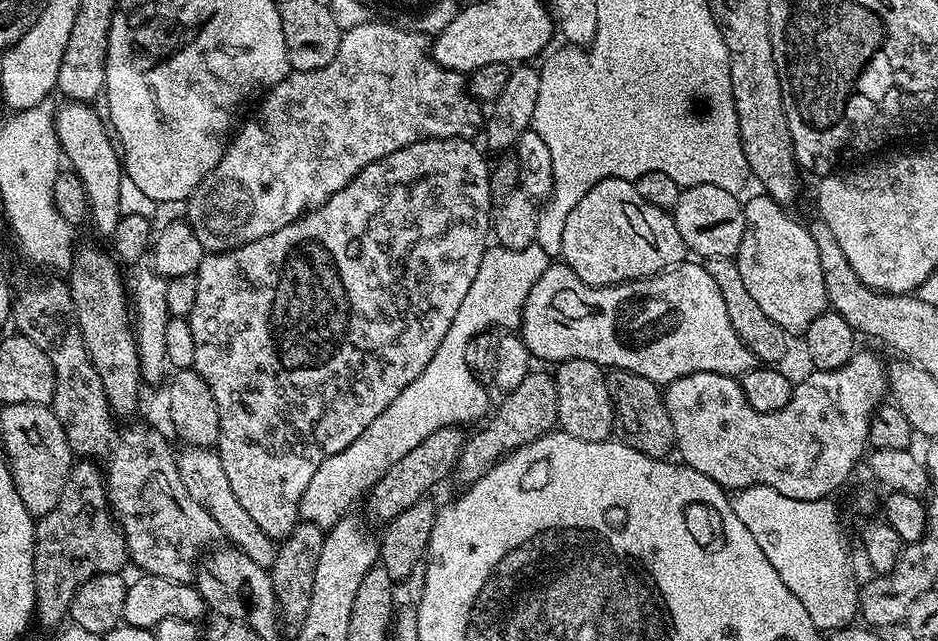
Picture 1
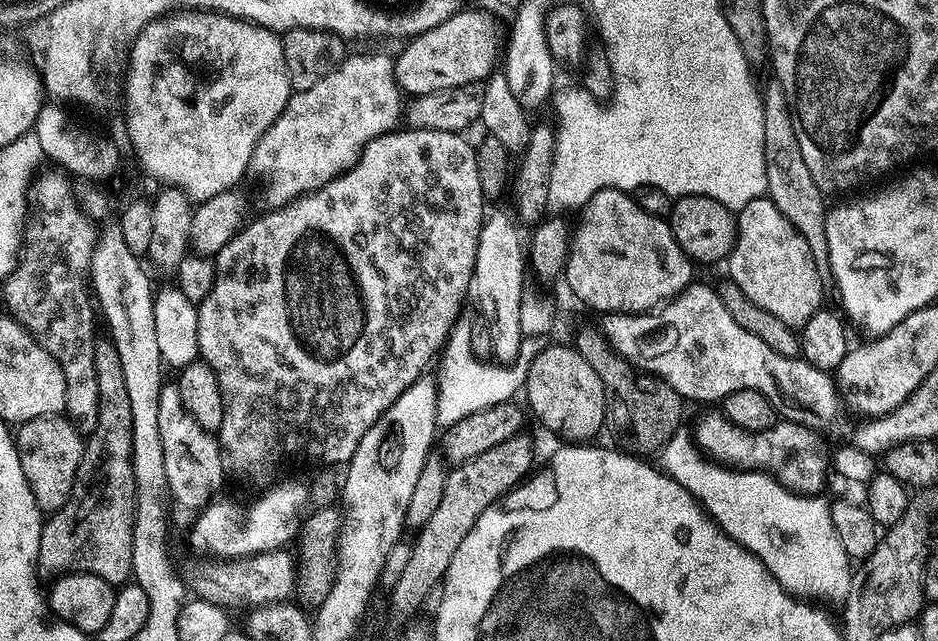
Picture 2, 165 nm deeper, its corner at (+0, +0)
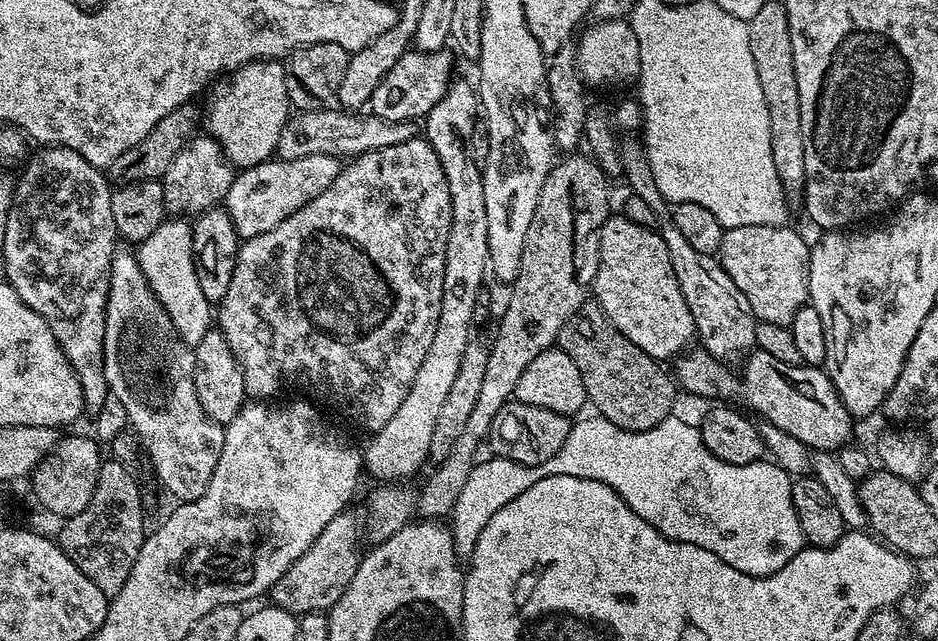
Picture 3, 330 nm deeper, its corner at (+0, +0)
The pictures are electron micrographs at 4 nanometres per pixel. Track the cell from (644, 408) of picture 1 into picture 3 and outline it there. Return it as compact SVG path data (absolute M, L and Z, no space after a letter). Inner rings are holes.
M585 302L562 326L556 344L566 354L570 354L570 362L578 366L578 374L582 374L582 386L588 395L587 403L593 404L595 411L605 420L614 422L627 432L645 432L656 428L668 416L673 415L672 403L676 400L678 384L671 375L663 372L661 361L634 346L610 318L600 305Z

